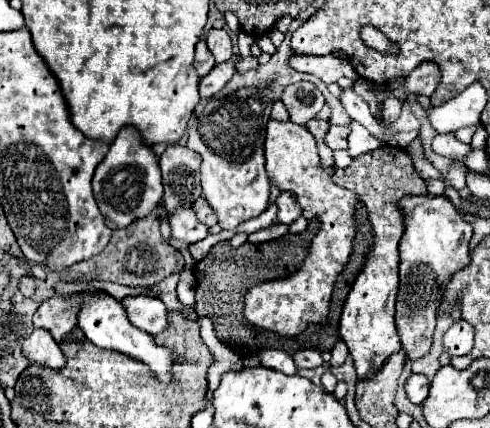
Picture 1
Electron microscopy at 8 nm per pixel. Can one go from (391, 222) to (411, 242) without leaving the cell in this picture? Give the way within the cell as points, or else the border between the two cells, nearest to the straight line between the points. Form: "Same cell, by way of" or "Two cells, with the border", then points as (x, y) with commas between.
Two cells, with the border (395, 320), (395, 304), (399, 289), (399, 242), (405, 229), (403, 209), (400, 207), (400, 203), (406, 197), (428, 194)

